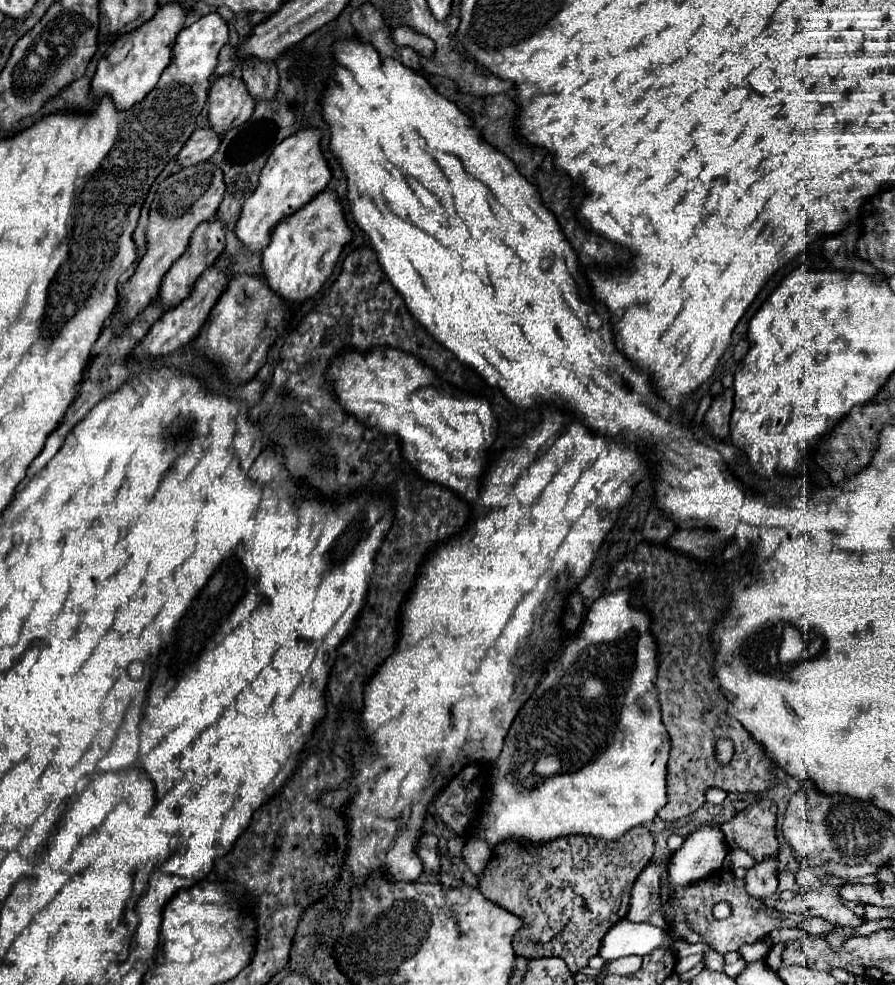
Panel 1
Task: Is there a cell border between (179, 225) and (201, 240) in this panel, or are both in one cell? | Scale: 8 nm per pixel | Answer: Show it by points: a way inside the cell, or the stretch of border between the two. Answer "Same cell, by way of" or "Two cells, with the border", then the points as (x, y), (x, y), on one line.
Two cells, with the border (156, 298), (165, 274), (187, 250), (195, 228), (207, 220), (216, 219)

